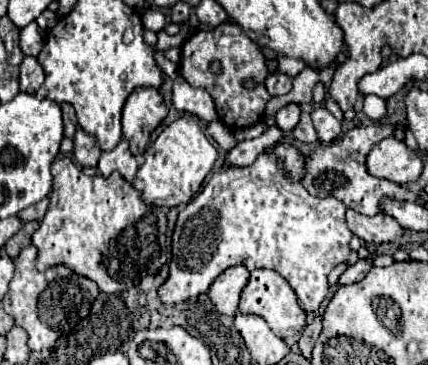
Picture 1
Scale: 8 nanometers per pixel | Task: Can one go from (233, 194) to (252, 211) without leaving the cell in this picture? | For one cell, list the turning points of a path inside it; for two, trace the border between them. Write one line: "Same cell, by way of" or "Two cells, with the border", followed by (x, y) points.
Same cell, by way of (239, 204)

